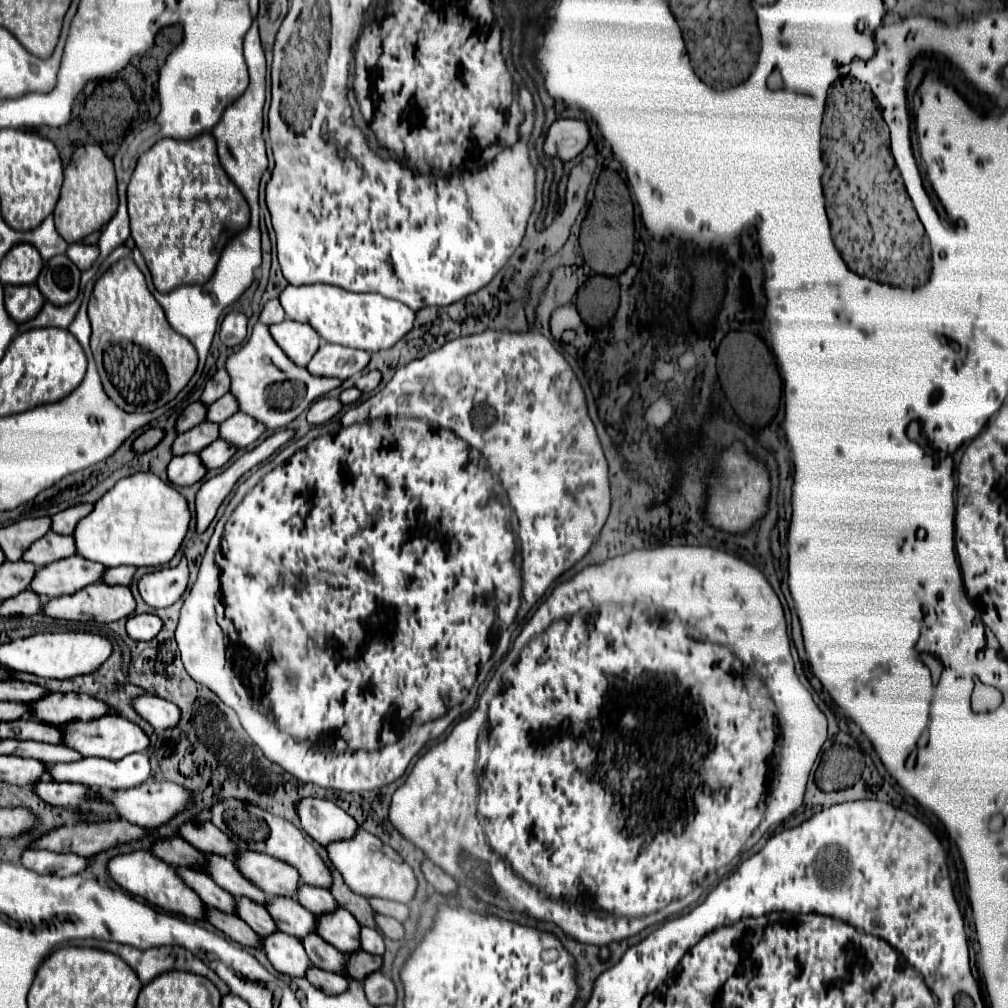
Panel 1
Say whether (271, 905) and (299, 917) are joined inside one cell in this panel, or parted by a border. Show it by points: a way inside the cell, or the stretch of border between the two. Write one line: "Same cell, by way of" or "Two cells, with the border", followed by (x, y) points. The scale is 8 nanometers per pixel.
Same cell, by way of (285, 911)

